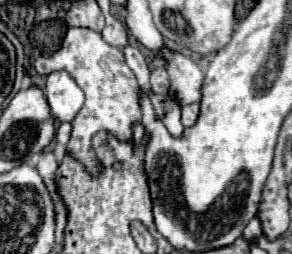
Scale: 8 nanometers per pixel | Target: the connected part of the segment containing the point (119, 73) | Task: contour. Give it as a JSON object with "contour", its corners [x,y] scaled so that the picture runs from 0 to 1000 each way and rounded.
{"contour":[[[247,106],[226,122],[212,185],[178,217],[137,217],[116,240],[116,264],[137,295],[164,295],[192,272],[233,280],[274,350],[295,366],[295,413],[247,476],[247,539],[233,555],[233,594],[274,626],[308,681],[336,681],[336,626],[315,594],[315,531],[342,508],[384,516],[404,547],[452,547],[452,484],[486,461],[473,413],[473,327],[452,272],[432,256],[425,217],[404,185],[384,185],[349,154],[349,130],[315,114]]]}

